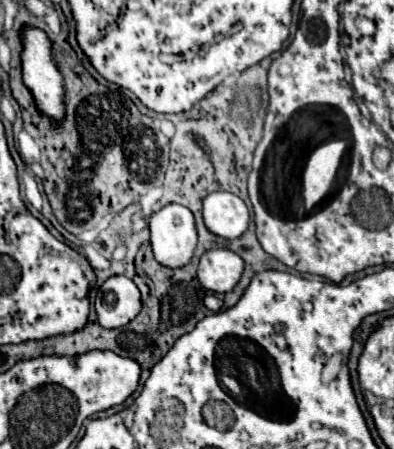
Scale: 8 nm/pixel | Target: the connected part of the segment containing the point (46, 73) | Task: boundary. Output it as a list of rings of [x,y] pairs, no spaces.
[[[24,27],[22,31],[22,77],[36,99],[36,107],[54,119],[64,115],[62,75],[52,61],[50,41],[44,31]]]

